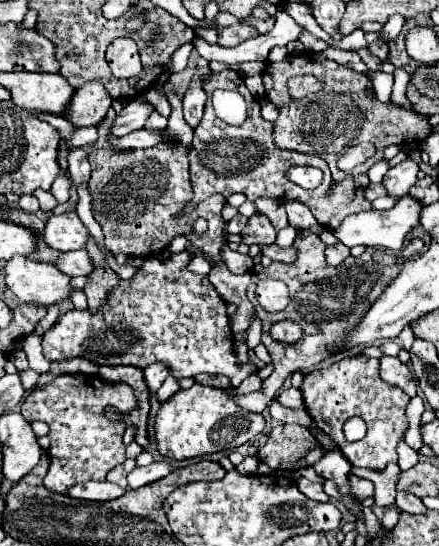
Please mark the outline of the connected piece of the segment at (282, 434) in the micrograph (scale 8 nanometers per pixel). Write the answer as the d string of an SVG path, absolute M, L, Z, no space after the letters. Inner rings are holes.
M278 424L270 430L268 442L258 450L258 458L272 470L300 470L318 462L324 452L308 428Z

